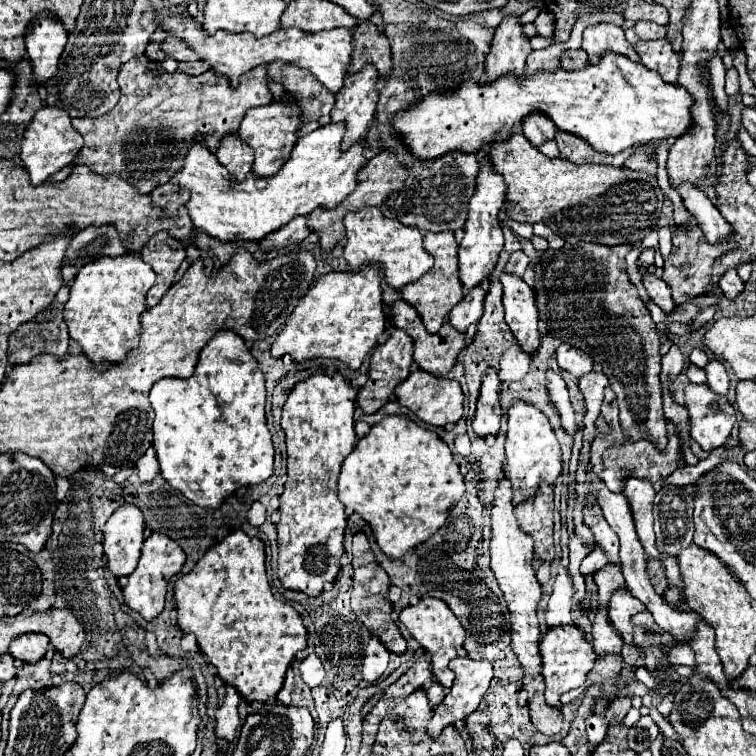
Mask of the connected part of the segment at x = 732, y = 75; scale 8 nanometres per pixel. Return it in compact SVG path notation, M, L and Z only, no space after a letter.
M729 68L727 70L727 76L725 76L725 92L729 96L739 94L739 76L737 76L737 70L735 68Z

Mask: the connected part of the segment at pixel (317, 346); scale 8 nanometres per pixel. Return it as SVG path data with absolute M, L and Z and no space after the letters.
M363 266L357 272L329 272L297 304L289 322L273 342L271 354L275 358L291 354L295 362L317 356L337 358L357 370L383 334L385 322L381 270L377 266Z

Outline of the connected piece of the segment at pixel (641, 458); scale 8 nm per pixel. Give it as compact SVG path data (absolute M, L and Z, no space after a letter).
M667 420L667 448L665 450L655 450L655 446L651 446L651 442L647 442L647 438L641 438L639 442L629 442L625 446L615 446L609 448L607 454L603 454L603 462L605 462L605 470L603 470L603 482L611 492L621 492L623 490L623 476L637 476L639 478L649 478L651 482L655 480L667 480L667 476L679 468L681 464L681 440L675 434L675 424L671 420Z

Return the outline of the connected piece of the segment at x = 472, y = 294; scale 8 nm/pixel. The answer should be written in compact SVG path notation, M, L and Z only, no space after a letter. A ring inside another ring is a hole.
M487 280L475 288L471 288L469 294L465 294L465 298L451 310L449 322L457 330L467 330L473 322L477 322L481 318L485 294L487 294Z

